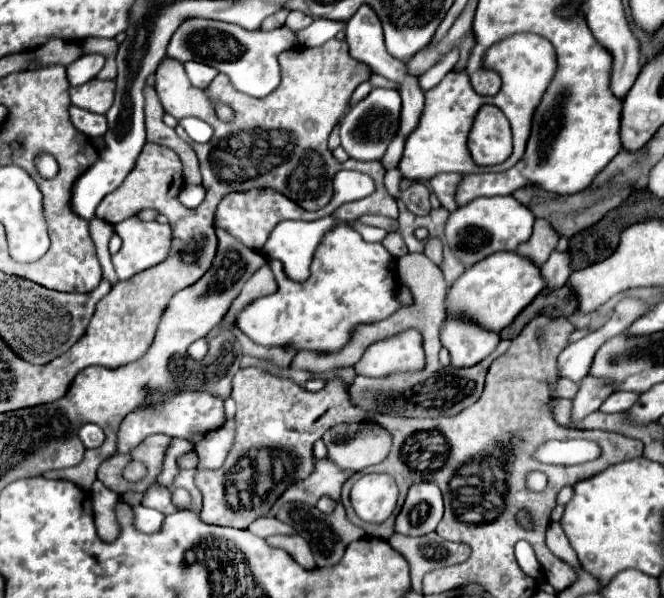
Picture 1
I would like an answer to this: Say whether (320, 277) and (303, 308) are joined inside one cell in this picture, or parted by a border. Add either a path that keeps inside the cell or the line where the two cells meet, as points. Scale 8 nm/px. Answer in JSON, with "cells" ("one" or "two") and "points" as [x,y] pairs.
{"cells":"one","points":[[322,308]]}

